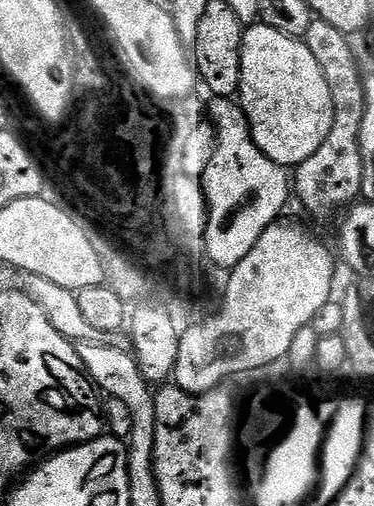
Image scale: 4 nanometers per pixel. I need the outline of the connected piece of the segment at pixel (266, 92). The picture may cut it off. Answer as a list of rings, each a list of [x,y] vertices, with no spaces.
[[[257,21],[244,28],[245,36],[241,42],[241,89],[239,102],[245,110],[249,128],[253,134],[255,145],[271,161],[286,169],[296,168],[297,164],[307,161],[323,141],[327,141],[327,133],[331,133],[333,124],[333,102],[331,89],[327,89],[327,81],[323,78],[323,69],[319,69],[319,61],[311,54],[311,49],[301,39],[293,39],[290,35],[279,33],[279,29],[271,29],[266,23]]]

